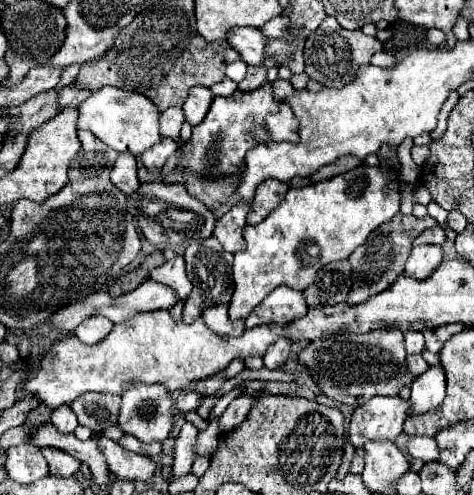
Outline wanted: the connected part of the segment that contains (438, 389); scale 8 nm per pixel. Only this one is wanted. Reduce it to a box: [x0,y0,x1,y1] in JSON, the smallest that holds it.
[410,365,446,415]

